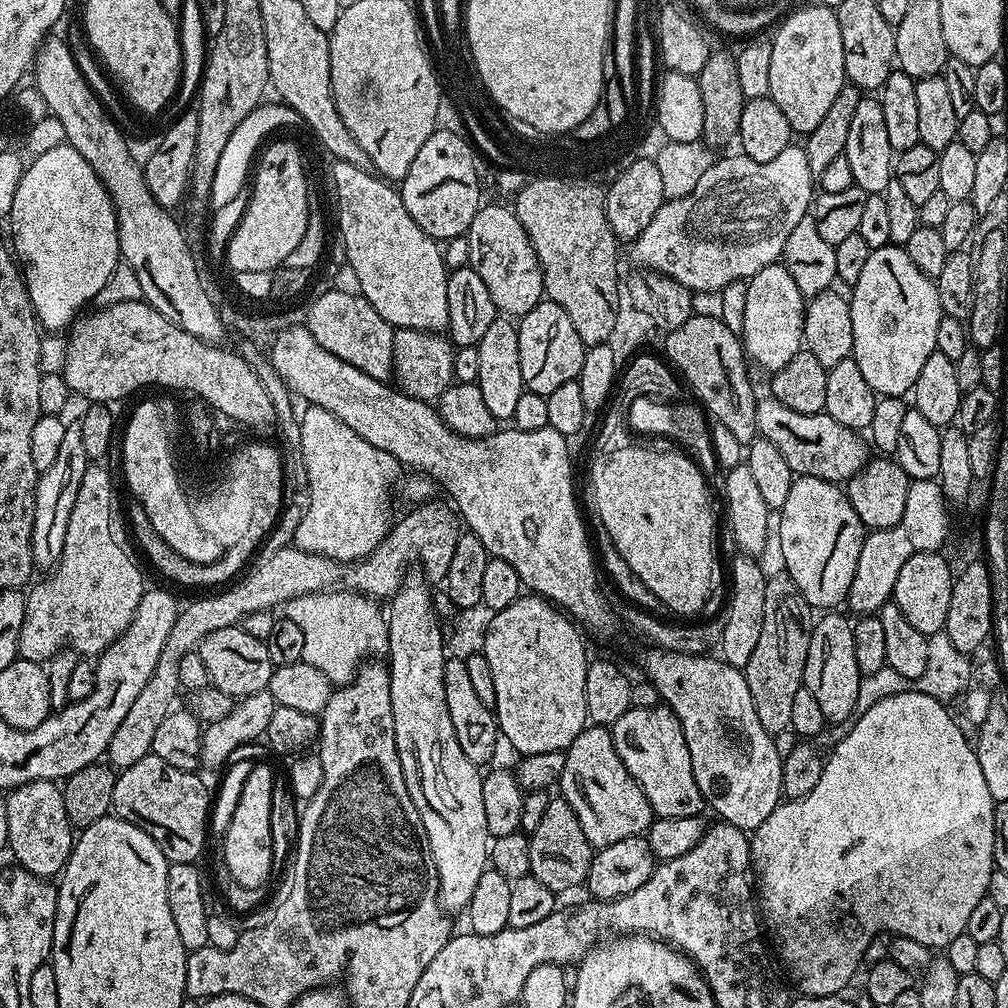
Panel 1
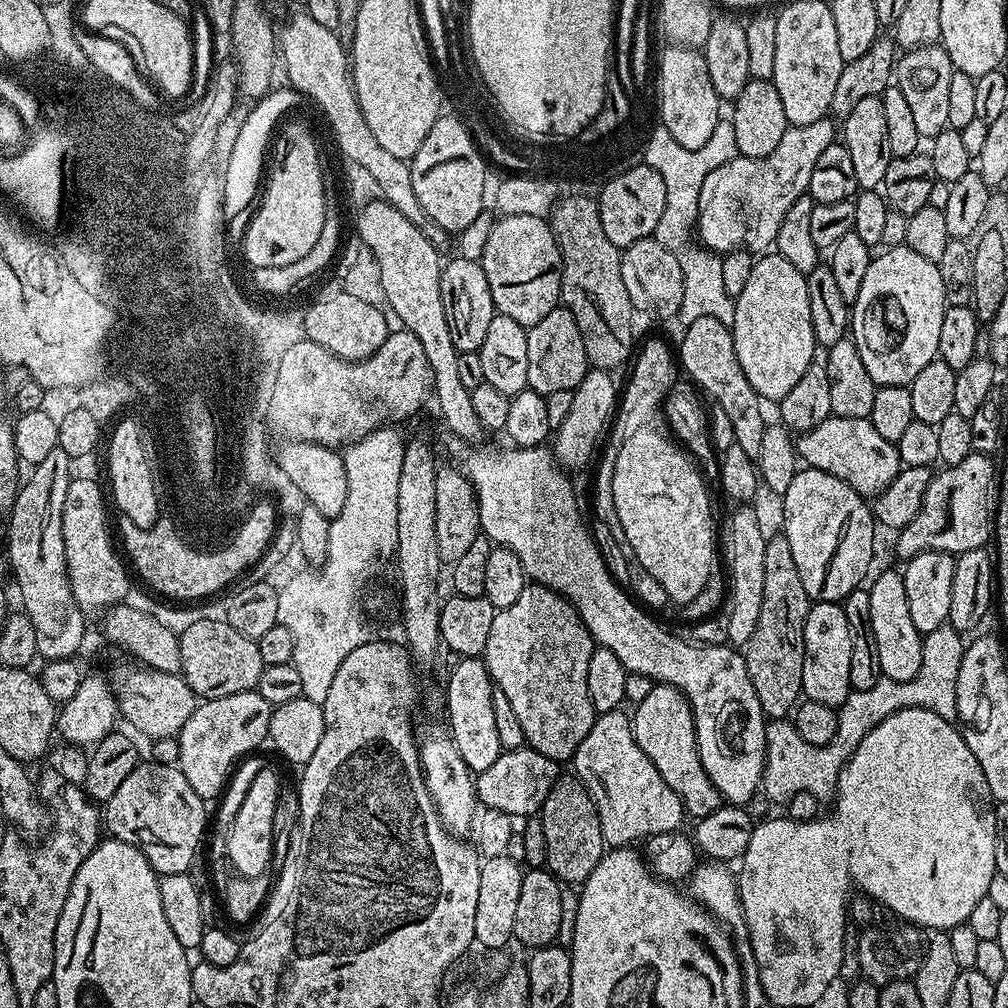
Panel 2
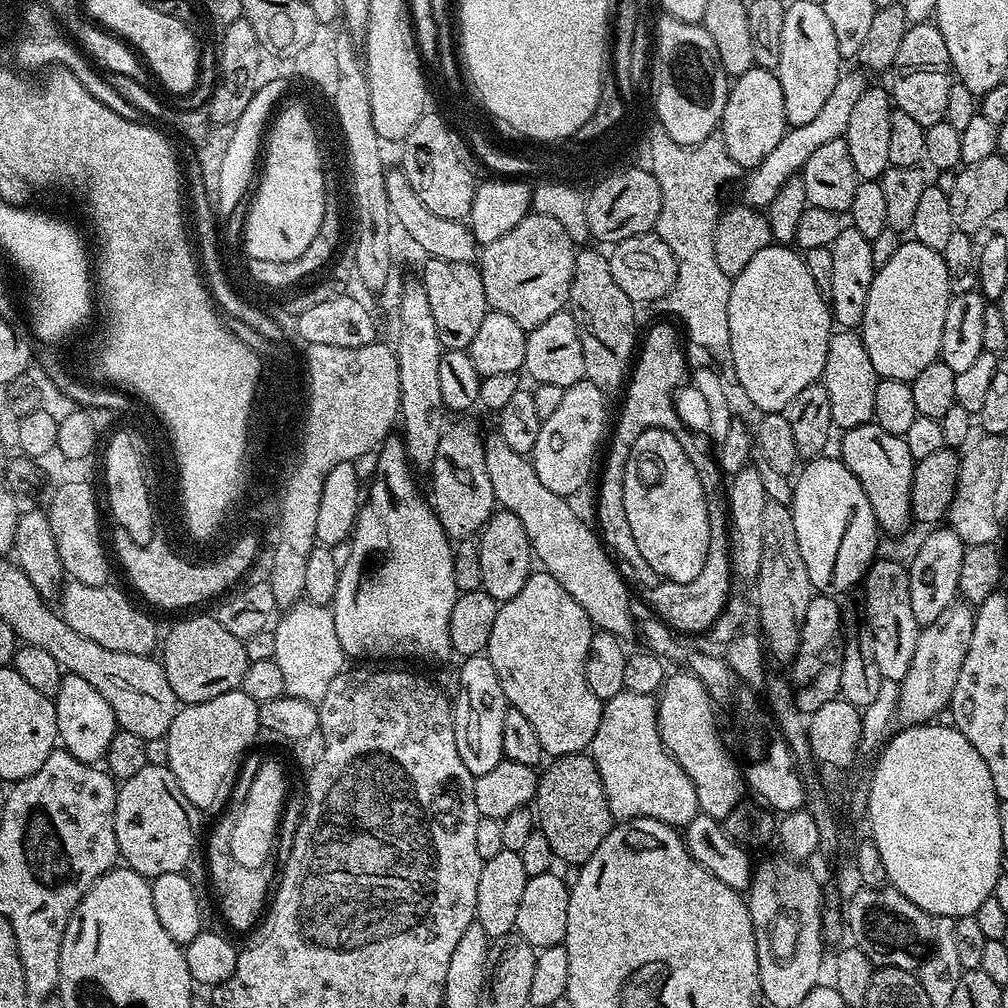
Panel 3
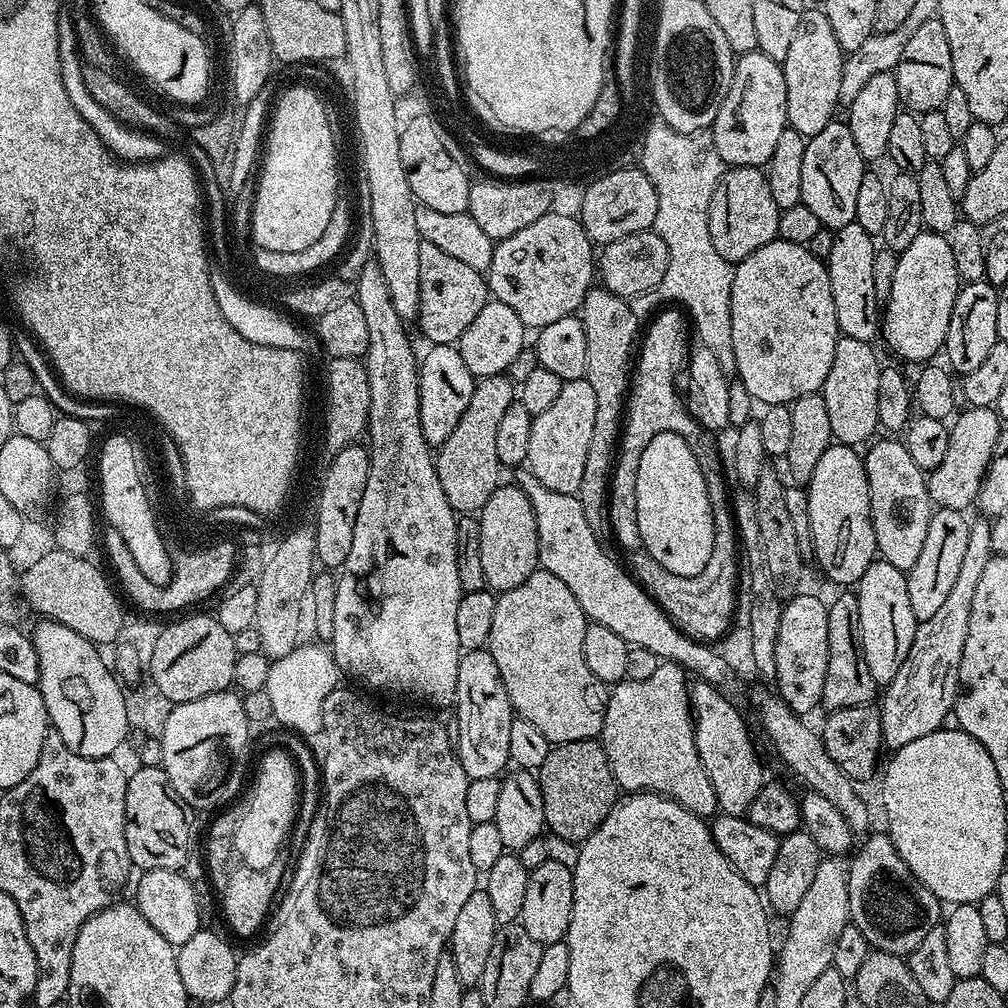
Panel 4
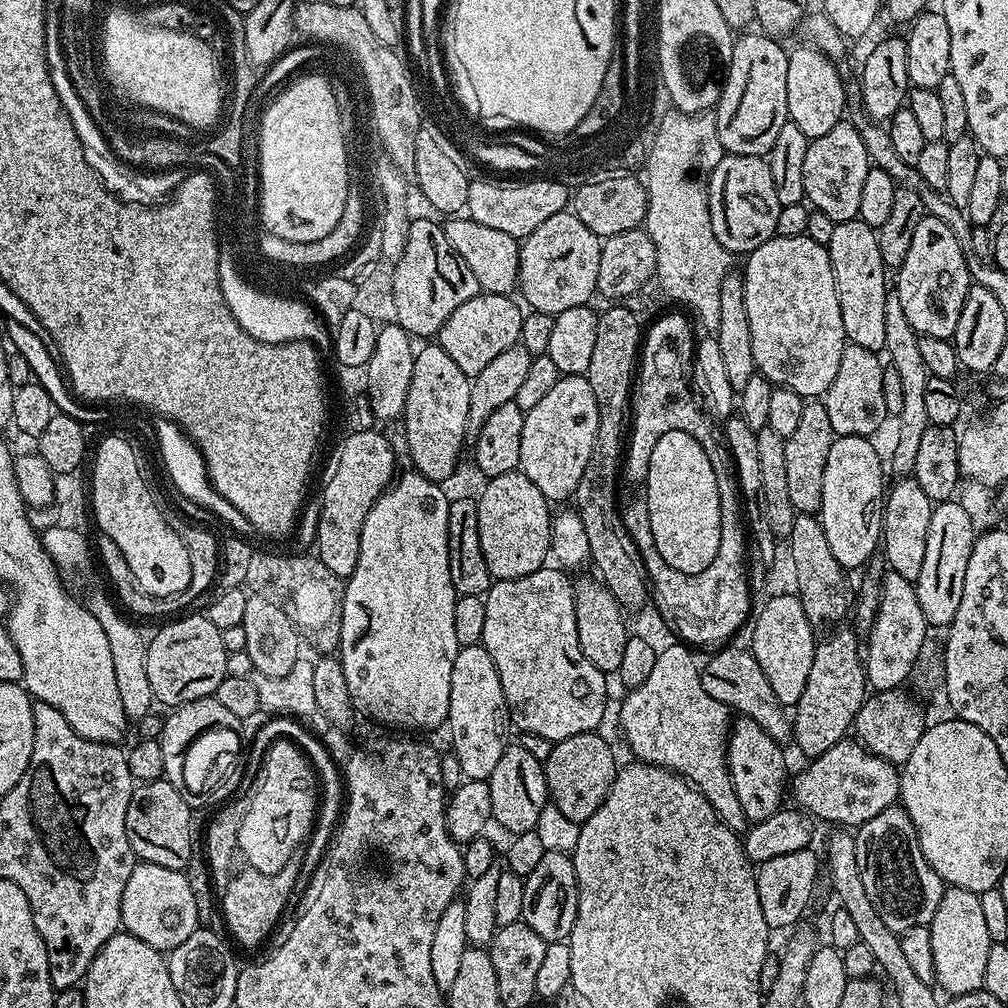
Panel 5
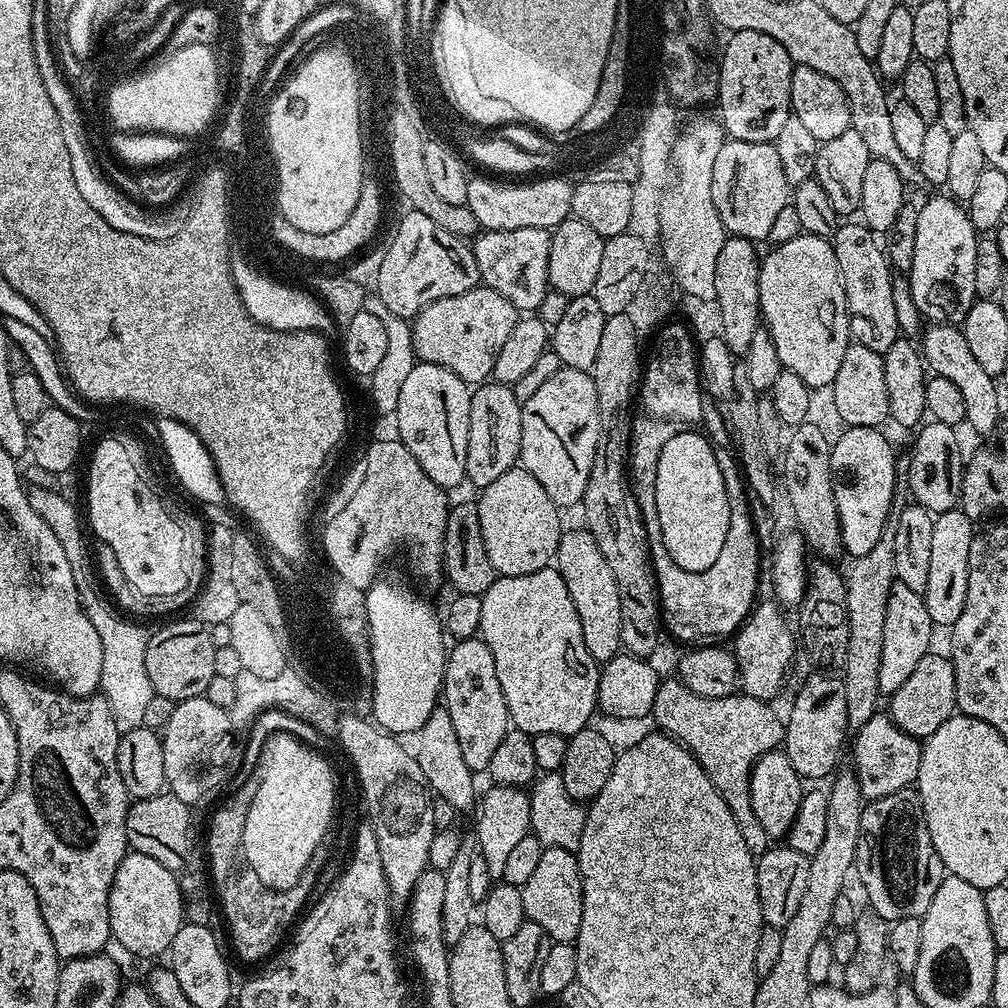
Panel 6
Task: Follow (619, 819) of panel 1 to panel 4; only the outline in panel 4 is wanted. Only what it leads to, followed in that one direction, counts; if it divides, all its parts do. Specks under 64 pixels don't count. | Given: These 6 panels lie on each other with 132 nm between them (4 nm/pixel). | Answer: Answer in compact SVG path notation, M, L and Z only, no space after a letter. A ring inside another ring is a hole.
M662 662L650 678L625 678L615 685L608 693L606 718L598 739L606 750L617 785L625 793L654 791L676 800L695 816L717 815L718 794L714 794L710 774L706 774L698 756L690 680L681 664Z

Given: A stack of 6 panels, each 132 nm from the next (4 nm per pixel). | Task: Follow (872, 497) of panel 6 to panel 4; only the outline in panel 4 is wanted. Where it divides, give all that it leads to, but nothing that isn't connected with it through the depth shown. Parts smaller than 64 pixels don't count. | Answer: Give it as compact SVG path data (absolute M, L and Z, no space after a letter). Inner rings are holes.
M833 442L826 454L822 454L818 466L814 466L814 474L808 479L806 491L814 557L834 583L844 584L840 586L855 585L878 556L863 455L851 444Z

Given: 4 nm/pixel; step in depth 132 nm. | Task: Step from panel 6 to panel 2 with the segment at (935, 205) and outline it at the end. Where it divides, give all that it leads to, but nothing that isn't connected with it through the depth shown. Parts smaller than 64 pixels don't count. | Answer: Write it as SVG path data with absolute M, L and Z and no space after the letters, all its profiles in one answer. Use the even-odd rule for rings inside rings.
M906 246L899 248L884 248L880 253L873 255L870 266L866 266L866 278L862 278L862 290L858 290L858 298L850 304L850 339L858 346L858 355L862 358L862 366L866 366L870 378L878 386L907 386L927 364L937 359L938 333L942 330L942 314L946 307L944 291L942 290L942 274L938 274L938 266L930 258L922 258L922 254L914 254Z

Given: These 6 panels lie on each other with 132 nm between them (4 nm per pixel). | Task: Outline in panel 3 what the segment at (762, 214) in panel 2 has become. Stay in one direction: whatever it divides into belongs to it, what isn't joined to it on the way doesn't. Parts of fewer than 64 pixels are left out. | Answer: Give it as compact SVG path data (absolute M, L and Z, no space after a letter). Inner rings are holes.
M845 71L841 74L838 82L834 82L834 91L826 97L826 103L821 107L820 113L810 122L806 122L806 126L789 127L788 131L784 133L782 142L778 142L778 146L774 146L774 151L758 167L747 173L748 181L746 181L747 176L743 181L743 184L745 183L745 201L743 200L745 205L756 210L767 209L768 204L774 202L774 194L778 194L778 190L782 190L782 186L786 186L790 177L797 175L803 169L806 158L810 158L810 154L814 154L814 150L818 150L818 146L843 138L846 134L846 125L850 122L850 114L858 103L858 98L862 98L864 91L870 87L869 81L864 81L863 74L865 75L865 73L860 72Z

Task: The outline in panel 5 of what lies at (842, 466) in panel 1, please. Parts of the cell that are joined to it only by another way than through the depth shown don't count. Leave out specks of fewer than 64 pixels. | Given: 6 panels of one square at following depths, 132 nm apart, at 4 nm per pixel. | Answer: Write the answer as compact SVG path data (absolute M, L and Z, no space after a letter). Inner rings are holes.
M900 478L895 483L893 488L891 485L887 489L884 497L884 517L880 523L882 556L884 552L884 560L891 571L902 574L902 578L915 582L918 574L922 574L922 562L926 559L926 538L930 534L930 518L934 502L928 497L926 490L922 490L922 486L918 486L918 482L914 478Z

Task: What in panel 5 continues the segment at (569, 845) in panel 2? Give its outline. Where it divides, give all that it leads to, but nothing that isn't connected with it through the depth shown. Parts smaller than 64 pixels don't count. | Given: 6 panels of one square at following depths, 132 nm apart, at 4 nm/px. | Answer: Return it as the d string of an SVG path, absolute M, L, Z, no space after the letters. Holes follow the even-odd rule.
M594 731L555 741L550 758L542 762L550 803L575 824L583 824L590 814L594 814L594 810L598 810L598 806L602 806L618 771L615 754L600 735L599 731Z

